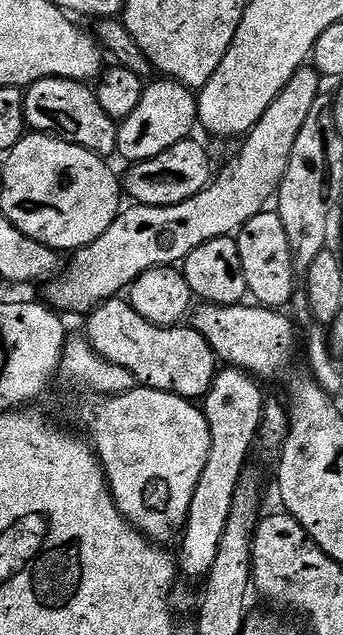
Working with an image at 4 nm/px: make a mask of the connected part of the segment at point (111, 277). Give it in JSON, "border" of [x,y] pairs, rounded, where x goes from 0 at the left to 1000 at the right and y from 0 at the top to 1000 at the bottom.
{"border":[[[892,104],[875,107],[825,135],[813,154],[778,167],[778,180],[755,186],[755,192],[711,216],[703,235],[691,239],[691,247],[647,268],[644,272],[618,279],[615,288],[595,302],[569,306],[545,312],[545,318],[522,318],[510,324],[429,324],[426,321],[391,320],[376,328],[341,335],[335,350],[277,381],[265,381],[248,391],[230,391],[210,398],[213,409],[187,417],[184,427],[163,438],[140,443],[143,454],[140,477],[152,480],[169,493],[239,491],[257,494],[271,487],[306,479],[312,474],[350,468],[373,455],[379,447],[443,422],[490,422],[516,419],[536,413],[557,400],[557,394],[580,394],[592,381],[615,381],[627,375],[679,372],[703,364],[711,353],[743,337],[776,332],[773,321],[805,310],[825,287],[825,274],[837,274],[837,255],[848,249],[848,230],[860,230],[860,217],[872,217],[872,205],[883,205],[883,192],[895,192],[895,180],[918,161],[918,154],[939,150],[942,121],[921,107]]]}

